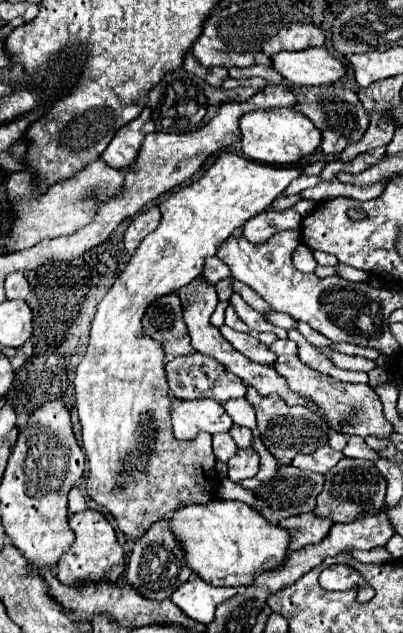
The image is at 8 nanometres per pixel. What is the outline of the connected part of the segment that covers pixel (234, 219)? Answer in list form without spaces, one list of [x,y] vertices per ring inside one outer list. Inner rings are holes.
[[[220,152],[214,164],[196,182],[176,188],[160,204],[160,226],[144,238],[144,242],[130,258],[126,270],[116,278],[110,292],[98,304],[98,312],[90,330],[88,350],[74,378],[76,408],[82,424],[82,448],[88,456],[86,492],[94,502],[104,506],[116,518],[118,528],[132,540],[140,538],[140,534],[144,534],[152,522],[168,518],[180,504],[206,504],[212,498],[216,484],[216,456],[212,452],[212,436],[198,434],[192,442],[180,442],[172,434],[164,350],[156,340],[144,334],[140,318],[148,308],[148,302],[154,302],[162,294],[180,290],[198,278],[204,260],[216,254],[220,242],[230,238],[234,230],[242,228],[248,218],[270,208],[270,204],[288,188],[288,184],[302,174],[304,172],[298,166],[270,166],[246,160],[238,154]]]

